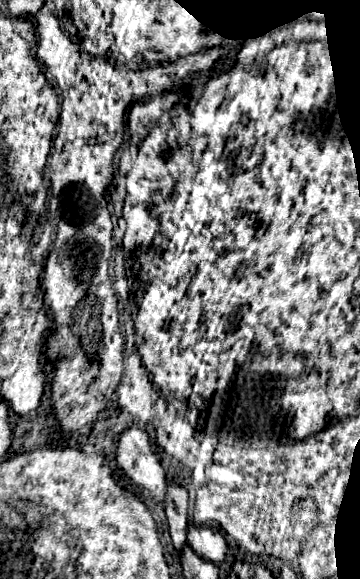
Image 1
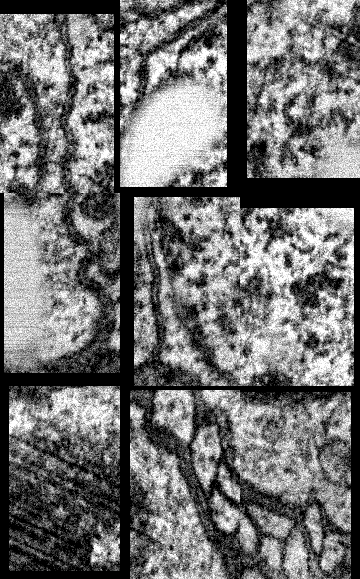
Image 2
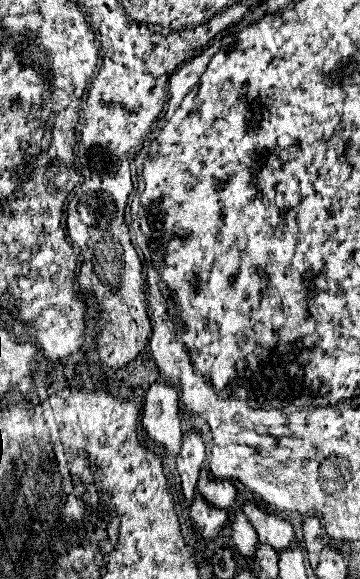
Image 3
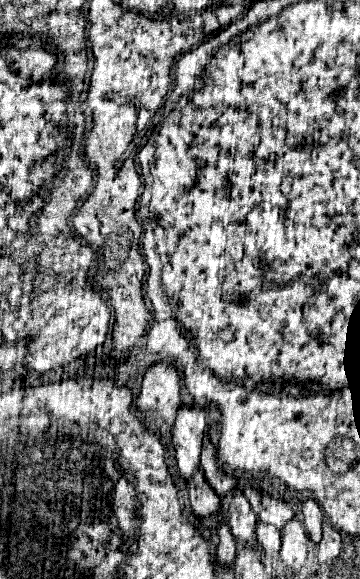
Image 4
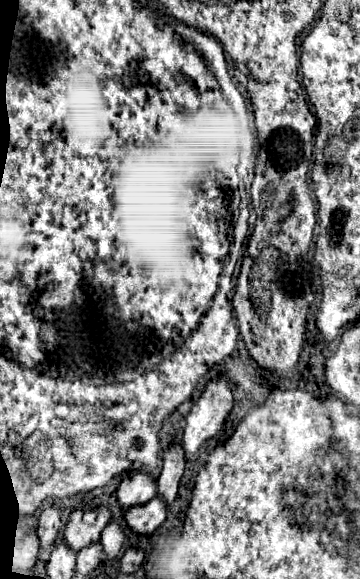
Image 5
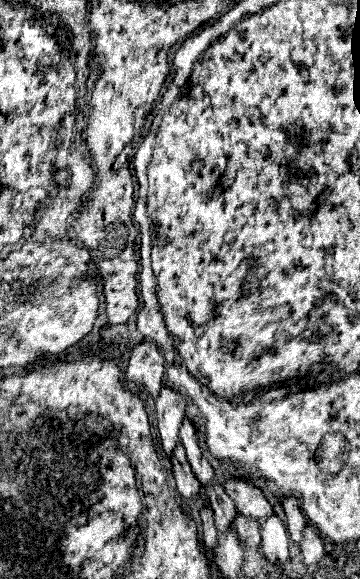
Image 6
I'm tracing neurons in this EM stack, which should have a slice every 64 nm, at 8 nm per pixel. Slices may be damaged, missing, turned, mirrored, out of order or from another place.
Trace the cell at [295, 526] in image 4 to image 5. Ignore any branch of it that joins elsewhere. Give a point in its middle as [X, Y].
[61, 567]

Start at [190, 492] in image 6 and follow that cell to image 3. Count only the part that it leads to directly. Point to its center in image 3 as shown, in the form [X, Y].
[207, 521]

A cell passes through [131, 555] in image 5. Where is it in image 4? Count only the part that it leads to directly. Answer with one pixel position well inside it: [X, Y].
[226, 550]

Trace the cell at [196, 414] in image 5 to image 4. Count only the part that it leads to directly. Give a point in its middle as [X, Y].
[160, 389]

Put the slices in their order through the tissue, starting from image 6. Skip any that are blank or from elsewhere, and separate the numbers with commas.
6, 4, 2, 3, 1, 5

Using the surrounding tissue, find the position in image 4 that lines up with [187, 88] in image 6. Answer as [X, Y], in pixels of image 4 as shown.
[191, 98]

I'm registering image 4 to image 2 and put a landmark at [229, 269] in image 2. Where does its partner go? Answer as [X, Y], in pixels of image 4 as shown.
[219, 265]

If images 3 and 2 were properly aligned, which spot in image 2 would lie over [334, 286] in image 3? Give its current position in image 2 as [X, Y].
[329, 291]

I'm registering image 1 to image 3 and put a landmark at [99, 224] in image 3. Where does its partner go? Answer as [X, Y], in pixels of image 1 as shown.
[82, 273]

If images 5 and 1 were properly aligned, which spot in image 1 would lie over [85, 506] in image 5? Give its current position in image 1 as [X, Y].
[259, 574]

